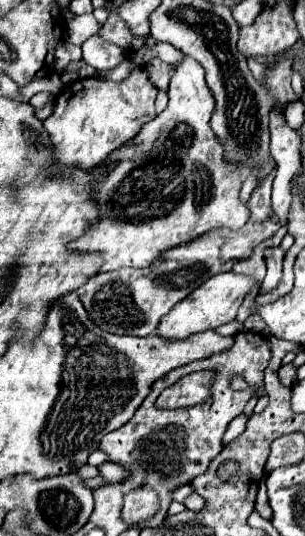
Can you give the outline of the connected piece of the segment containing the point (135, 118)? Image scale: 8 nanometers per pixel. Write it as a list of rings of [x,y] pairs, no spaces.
[[[133,62],[131,74],[121,80],[75,80],[65,86],[55,98],[51,116],[43,122],[55,146],[57,166],[93,168],[103,162],[113,150],[131,140],[143,124],[157,116],[155,112],[157,88],[149,82],[147,68]]]

